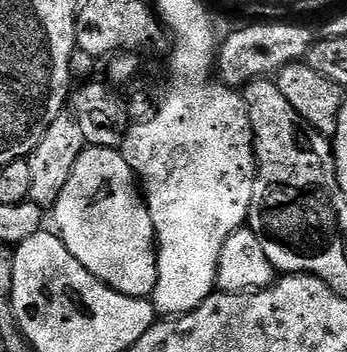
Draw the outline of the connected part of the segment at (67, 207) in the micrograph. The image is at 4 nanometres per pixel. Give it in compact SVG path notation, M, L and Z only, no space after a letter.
M86 147L85 154L79 158L75 170L69 172L67 186L63 186L63 194L59 194L56 204L54 204L51 209L51 215L53 215L54 222L57 223L57 228L55 227L56 235L61 237L62 242L67 246L67 250L71 255L74 256L95 279L100 280L102 284L111 286L119 294L144 296L146 298L152 297L155 286L157 285L157 235L153 229L149 208L145 205L145 197L142 189L139 187L139 181L137 177L133 175L131 166L127 166L125 157L121 155L118 149Z

